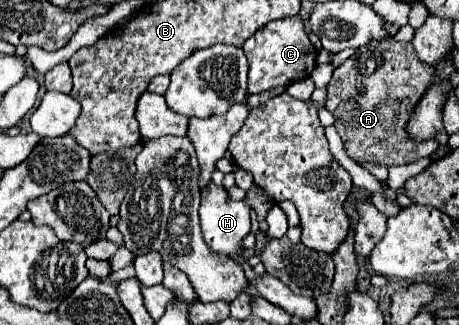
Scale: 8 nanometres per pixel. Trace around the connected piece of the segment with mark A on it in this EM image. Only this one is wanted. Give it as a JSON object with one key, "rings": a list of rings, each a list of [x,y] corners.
{"rings":[[[393,39],[393,47],[389,45],[389,53],[367,53],[367,49],[359,49],[355,55],[351,55],[349,59],[345,59],[345,61],[333,71],[333,79],[331,79],[331,83],[327,85],[327,103],[325,103],[325,107],[333,113],[337,133],[339,133],[339,137],[343,139],[345,151],[347,151],[347,155],[349,155],[353,161],[357,161],[357,163],[367,163],[367,161],[371,161],[371,163],[377,163],[377,165],[387,165],[387,167],[391,167],[391,165],[413,163],[413,161],[417,161],[417,159],[421,159],[421,157],[429,157],[431,153],[437,151],[437,147],[439,147],[437,141],[413,143],[413,141],[407,137],[407,133],[405,133],[405,125],[407,125],[407,121],[409,121],[409,107],[411,107],[411,111],[413,111],[413,107],[417,105],[417,101],[423,97],[423,93],[427,91],[427,87],[433,83],[433,73],[435,73],[433,67],[427,65],[427,63],[423,63],[423,61],[417,57],[417,53],[415,53],[415,49],[413,49],[411,43],[407,43],[407,41],[397,41],[397,39]]]}

